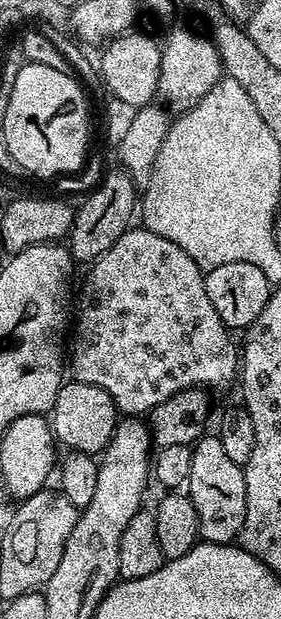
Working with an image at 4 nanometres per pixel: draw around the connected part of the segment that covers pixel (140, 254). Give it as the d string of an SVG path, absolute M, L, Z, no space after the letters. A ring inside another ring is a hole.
M134 225L120 236L116 245L112 245L112 249L108 249L108 253L104 253L99 259L95 259L87 271L90 272L87 273L86 284L82 287L82 296L79 299L77 296L76 299L76 326L72 331L72 339L74 335L74 356L71 359L69 356L68 359L69 370L70 367L74 370L73 378L77 382L91 383L100 389L104 389L104 393L108 393L108 397L114 399L119 412L126 417L145 416L156 405L168 401L176 393L187 391L193 387L211 389L210 387L226 387L233 379L235 382L240 371L240 351L236 343L234 347L234 339L230 336L233 335L231 328L220 321L220 313L216 313L212 301L208 301L204 272L196 265L196 261L192 261L192 257L188 257L188 253L184 253L184 249L180 249L180 245L172 245L172 241L168 241L168 237L160 237L148 230L147 227Z

